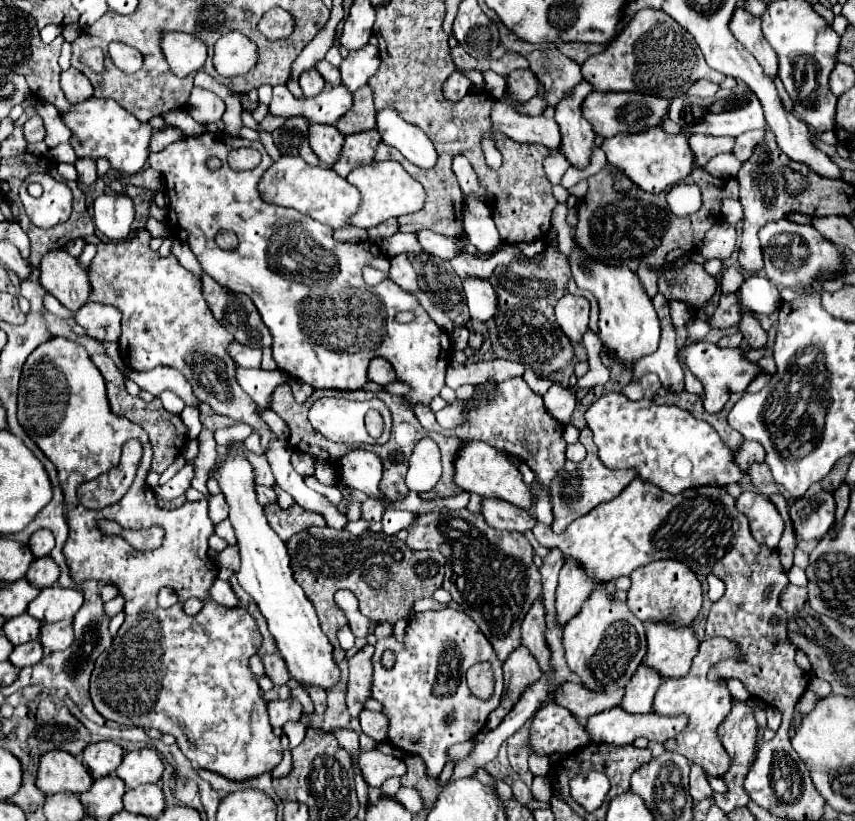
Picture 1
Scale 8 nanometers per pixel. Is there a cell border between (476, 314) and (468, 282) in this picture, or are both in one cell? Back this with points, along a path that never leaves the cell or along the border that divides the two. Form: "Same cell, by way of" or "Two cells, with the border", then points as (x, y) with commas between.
Same cell, by way of (476, 298)

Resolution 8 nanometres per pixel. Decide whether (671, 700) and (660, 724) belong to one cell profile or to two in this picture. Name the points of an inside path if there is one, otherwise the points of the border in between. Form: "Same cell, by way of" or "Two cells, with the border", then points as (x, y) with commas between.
Two cells, with the border (653, 710), (663, 715), (685, 714), (689, 718), (689, 724), (685, 727), (685, 730), (664, 744)

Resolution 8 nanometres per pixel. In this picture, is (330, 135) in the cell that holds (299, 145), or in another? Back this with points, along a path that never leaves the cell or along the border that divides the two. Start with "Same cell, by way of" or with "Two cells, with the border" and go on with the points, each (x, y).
Two cells, with the border (310, 123), (308, 132), (309, 143), (311, 149), (313, 149), (313, 151), (317, 154), (317, 157), (319, 157), (320, 164)

